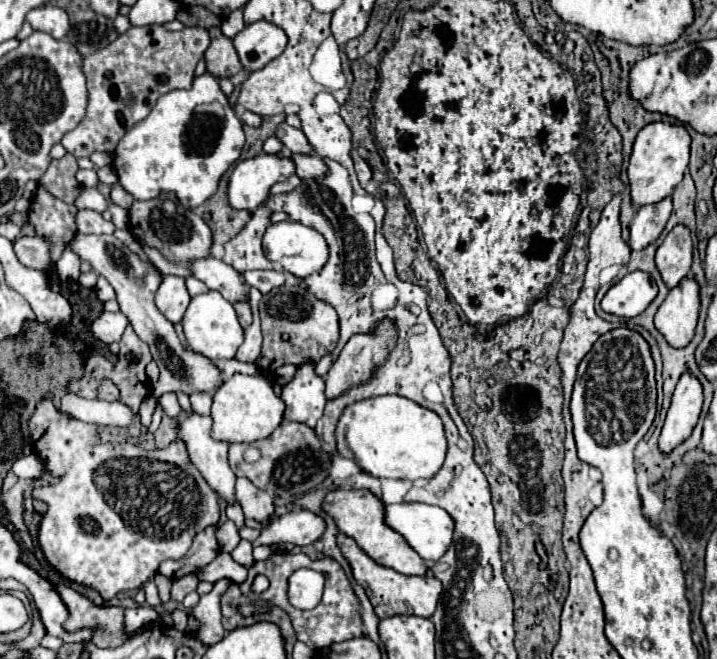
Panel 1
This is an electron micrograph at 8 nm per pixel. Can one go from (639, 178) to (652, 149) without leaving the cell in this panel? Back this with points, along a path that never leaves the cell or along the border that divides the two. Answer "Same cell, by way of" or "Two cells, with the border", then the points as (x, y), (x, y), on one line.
Same cell, by way of (646, 164)

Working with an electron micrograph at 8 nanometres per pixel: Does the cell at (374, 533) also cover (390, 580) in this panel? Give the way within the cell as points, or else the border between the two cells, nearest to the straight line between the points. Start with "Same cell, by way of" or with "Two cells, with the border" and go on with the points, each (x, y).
Two cells, with the border (339, 532), (355, 539), (366, 555), (369, 555), (376, 563), (384, 567), (395, 569), (398, 573), (403, 573), (407, 576), (430, 575)

